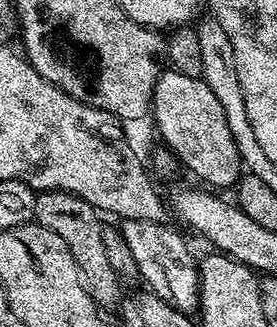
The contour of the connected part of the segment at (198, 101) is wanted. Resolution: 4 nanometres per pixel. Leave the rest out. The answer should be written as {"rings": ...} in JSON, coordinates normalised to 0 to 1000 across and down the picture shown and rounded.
{"rings":[[[603,211],[588,220],[574,232],[570,254],[556,272],[552,361],[556,385],[570,394],[574,416],[599,431],[596,456],[646,498],[657,492],[729,554],[718,560],[740,563],[787,587],[816,587],[801,581],[823,578],[827,569],[830,578],[856,572],[859,550],[881,529],[874,480],[852,453],[852,428],[838,428],[838,391],[823,391],[823,367],[809,355],[809,330],[794,321],[794,306],[780,306],[776,287],[765,284],[765,269],[751,269],[751,257],[729,235],[650,232],[650,220],[621,211]]]}

